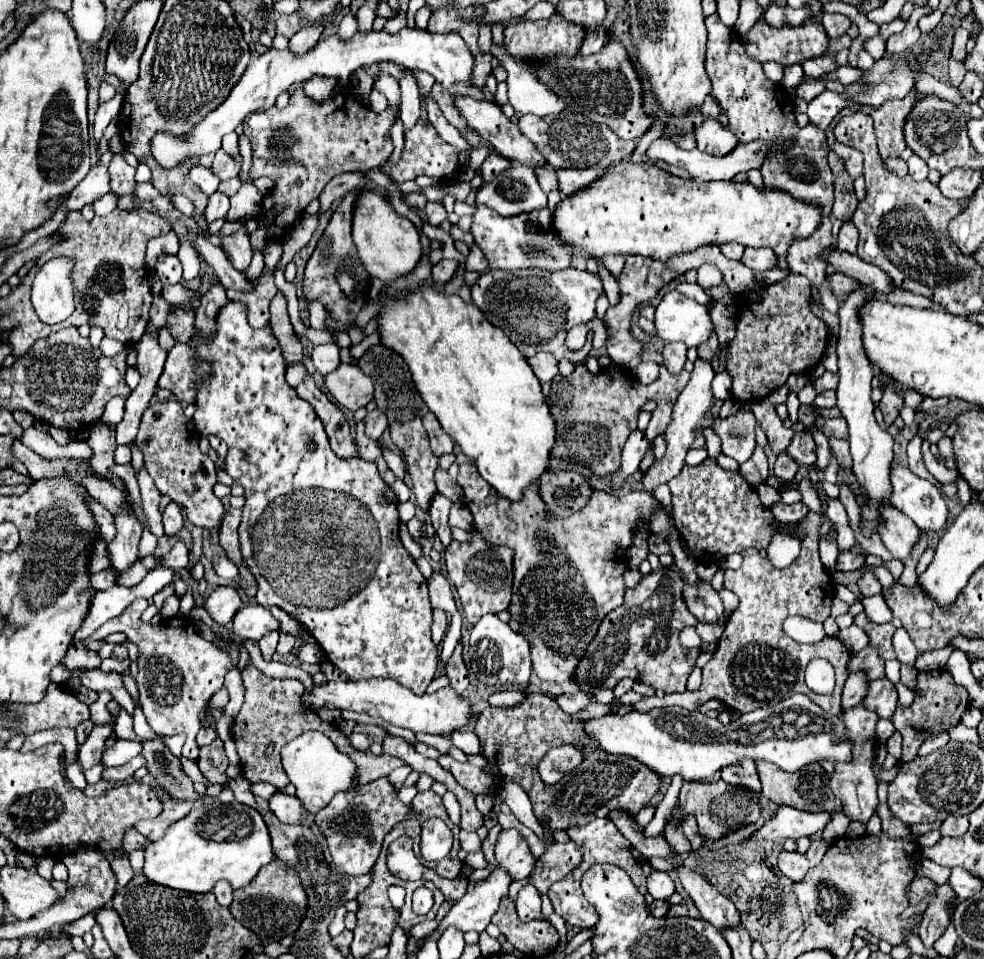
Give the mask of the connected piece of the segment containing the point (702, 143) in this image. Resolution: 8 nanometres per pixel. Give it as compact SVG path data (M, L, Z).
M706 118L706 122L702 122L696 128L694 138L696 148L712 156L726 156L740 144L738 138L728 128L724 128L716 118Z

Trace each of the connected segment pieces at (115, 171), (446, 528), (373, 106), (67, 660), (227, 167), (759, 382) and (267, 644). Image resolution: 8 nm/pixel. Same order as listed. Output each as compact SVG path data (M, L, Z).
M114 152L112 162L110 162L110 186L112 186L114 196L132 194L132 188L136 186L134 172L136 170L126 164L122 152Z
M442 494L434 496L432 506L430 506L432 526L434 526L438 538L440 538L440 542L442 542L444 546L450 546L450 542L452 542L452 530L450 530L450 524L448 524L450 506L452 506L452 500L448 500L448 498L442 496Z
M374 89L372 90L368 98L368 104L370 109L375 111L376 113L381 112L387 108L386 97L383 94L381 94L379 91Z
M72 640L70 646L68 646L68 652L66 652L66 656L62 658L60 664L64 664L68 670L76 670L76 668L90 668L92 670L92 668L98 668L100 662L102 660L94 650L86 648L78 640Z
M218 150L218 152L216 152L216 158L214 158L214 162L212 162L212 168L214 168L214 172L220 176L220 180L230 180L230 178L238 176L238 172L240 172L240 162L234 160L234 158L230 158L224 150Z
M790 274L788 278L786 282L772 284L772 288L764 288L758 302L742 302L748 304L748 308L740 308L736 338L730 342L732 358L726 366L734 384L732 394L740 402L764 400L772 390L782 386L792 372L808 372L822 358L828 330L808 308L810 282L804 276Z
M278 630L268 632L266 636L262 636L262 638L258 640L258 644L260 644L260 650L262 650L264 660L272 660L272 656L274 656L274 652L276 652L276 644L278 644Z

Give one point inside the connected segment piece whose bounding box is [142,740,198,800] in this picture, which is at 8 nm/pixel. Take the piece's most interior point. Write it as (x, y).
(161, 763)

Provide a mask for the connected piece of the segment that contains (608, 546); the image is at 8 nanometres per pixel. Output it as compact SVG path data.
M474 462L460 464L458 472L458 484L464 490L464 506L474 516L474 528L480 532L480 536L488 544L508 546L514 552L514 586L512 586L512 602L510 602L510 616L520 622L520 634L530 644L532 654L532 666L540 680L546 682L574 682L572 674L574 668L588 646L588 640L592 640L592 634L596 634L596 628L600 626L600 620L614 608L618 608L624 600L624 570L628 566L626 550L632 544L632 536L638 528L638 524L644 524L650 532L650 514L660 508L658 500L640 490L632 494L624 494L622 498L614 494L606 494L600 490L594 490L590 502L570 518L552 518L548 516L548 508L540 498L538 484L530 484L524 490L522 500L510 502L508 498L500 496L488 482L478 474Z

